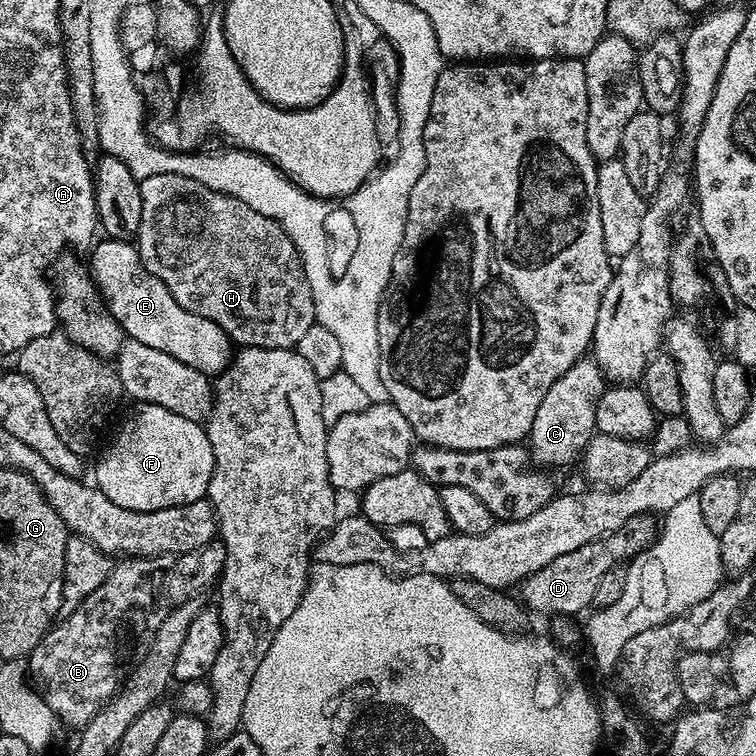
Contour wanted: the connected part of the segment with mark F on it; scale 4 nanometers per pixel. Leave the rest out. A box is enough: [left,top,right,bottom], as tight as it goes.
[96,403,214,512]

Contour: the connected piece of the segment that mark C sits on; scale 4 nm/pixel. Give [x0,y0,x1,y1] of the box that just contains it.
[528,358,605,467]

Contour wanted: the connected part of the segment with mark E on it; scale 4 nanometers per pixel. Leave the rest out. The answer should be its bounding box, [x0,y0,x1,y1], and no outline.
[91,238,234,372]

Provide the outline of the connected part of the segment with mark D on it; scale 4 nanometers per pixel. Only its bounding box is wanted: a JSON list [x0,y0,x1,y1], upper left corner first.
[518,515,658,618]

